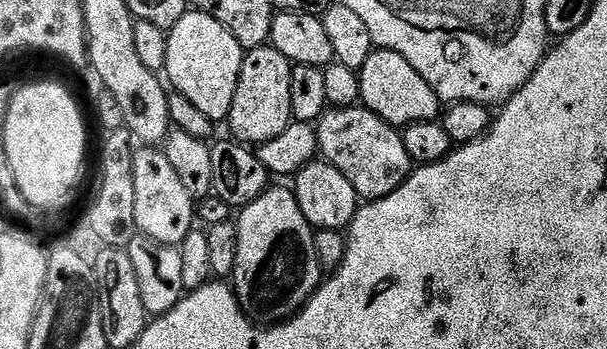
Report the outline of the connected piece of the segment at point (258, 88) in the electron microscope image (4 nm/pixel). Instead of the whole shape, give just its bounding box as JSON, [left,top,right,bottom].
[227,44,294,147]

